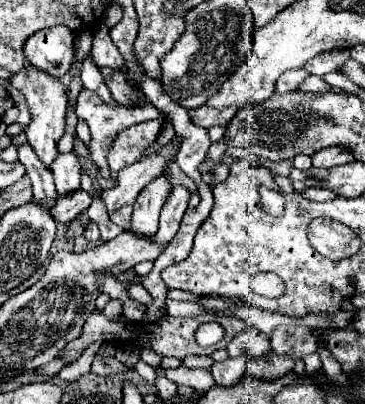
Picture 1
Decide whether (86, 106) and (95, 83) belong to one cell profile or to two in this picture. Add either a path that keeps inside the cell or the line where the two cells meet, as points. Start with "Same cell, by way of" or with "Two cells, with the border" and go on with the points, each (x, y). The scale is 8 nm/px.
Two cells, with the border (83, 91), (96, 93), (107, 105), (117, 106), (118, 104)

